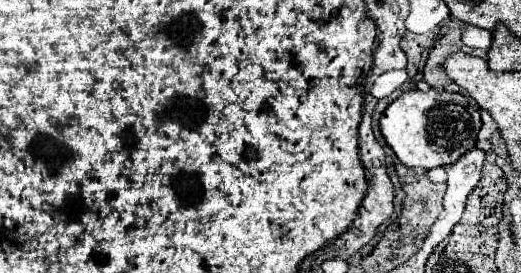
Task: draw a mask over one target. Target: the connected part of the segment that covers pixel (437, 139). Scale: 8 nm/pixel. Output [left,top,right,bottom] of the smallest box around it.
[380,89,480,171]

